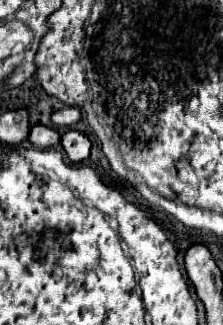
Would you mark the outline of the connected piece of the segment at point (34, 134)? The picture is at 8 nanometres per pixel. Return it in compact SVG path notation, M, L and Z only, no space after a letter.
M37 124L37 126L31 126L27 140L37 148L53 148L59 144L59 132L55 128Z

